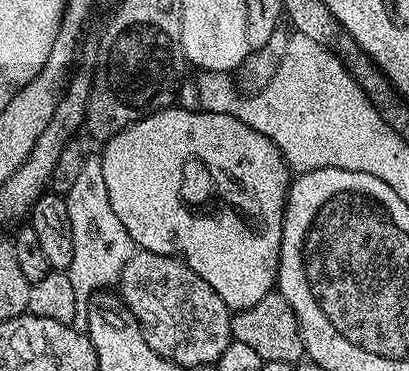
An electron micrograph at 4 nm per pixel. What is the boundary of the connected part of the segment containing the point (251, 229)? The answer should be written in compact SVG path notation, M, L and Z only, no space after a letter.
M173 106L149 116L143 116L138 123L130 125L124 132L119 132L117 136L112 137L103 145L104 152L102 151L100 156L102 173L106 180L110 205L114 208L114 213L117 214L127 233L130 234L130 238L136 243L137 249L163 256L176 256L178 253L179 259L188 264L190 270L198 274L198 278L206 278L206 282L210 282L210 286L218 290L218 298L222 298L222 302L226 302L230 310L241 312L262 302L262 298L266 298L266 294L276 288L276 271L280 265L284 207L288 201L290 169L283 154L278 150L278 146L274 146L270 138L258 134L258 130L246 126L236 116L230 116L226 112L214 114L203 110L195 111L191 112L188 108Z

